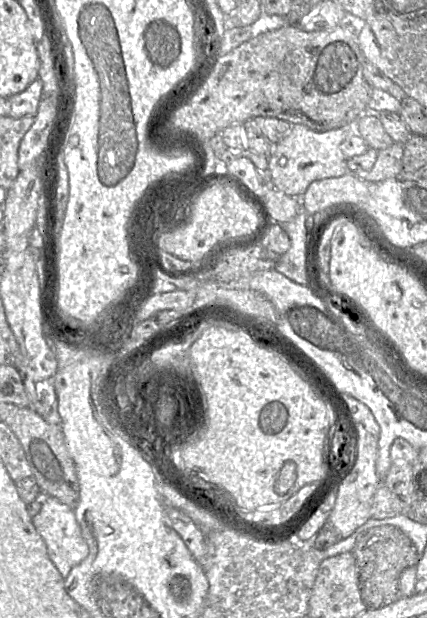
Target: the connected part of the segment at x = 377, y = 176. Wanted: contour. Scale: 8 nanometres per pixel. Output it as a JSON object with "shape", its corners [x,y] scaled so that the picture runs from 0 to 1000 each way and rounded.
{"shape":[[[920,231],[885,244],[881,262],[867,277],[827,280],[857,294],[895,294],[941,278],[944,233]]]}

